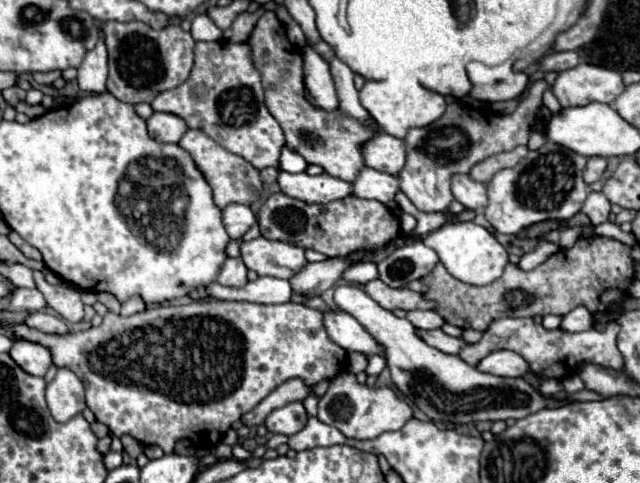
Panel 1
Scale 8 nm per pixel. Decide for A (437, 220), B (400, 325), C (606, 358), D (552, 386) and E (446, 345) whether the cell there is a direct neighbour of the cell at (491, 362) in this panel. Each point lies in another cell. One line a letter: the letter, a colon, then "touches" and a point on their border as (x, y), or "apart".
A: apart
B: touches (497, 375)
C: touches (498, 349)
D: apart
E: apart

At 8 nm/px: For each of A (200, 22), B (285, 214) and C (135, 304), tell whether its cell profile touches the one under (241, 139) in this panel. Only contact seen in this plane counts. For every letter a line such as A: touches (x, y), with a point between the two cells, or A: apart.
A: touches (209, 40)
B: apart
C: apart

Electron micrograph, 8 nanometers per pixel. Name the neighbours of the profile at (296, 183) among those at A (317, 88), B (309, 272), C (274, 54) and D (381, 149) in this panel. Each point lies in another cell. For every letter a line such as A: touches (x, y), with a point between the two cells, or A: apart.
A: apart
B: apart
C: touches (338, 177)
D: apart

